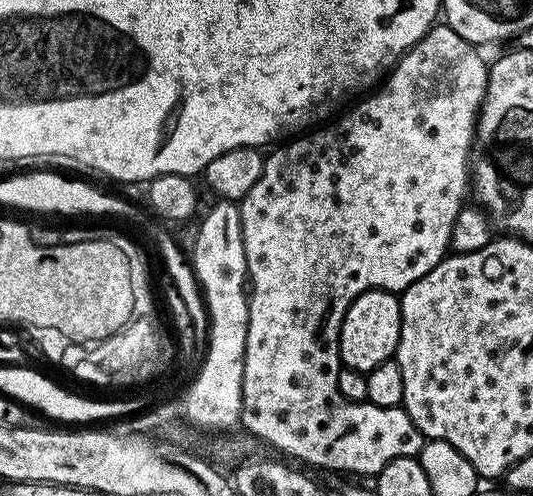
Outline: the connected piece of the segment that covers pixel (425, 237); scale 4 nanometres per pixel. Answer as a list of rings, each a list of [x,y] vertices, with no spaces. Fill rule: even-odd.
[[[434,25],[410,51],[405,52],[398,59],[380,86],[357,101],[362,103],[354,102],[348,108],[350,111],[334,127],[318,126],[300,137],[290,138],[288,142],[281,145],[286,147],[281,147],[270,155],[266,154],[261,176],[239,201],[243,225],[243,249],[249,266],[247,279],[251,284],[251,290],[248,292],[249,324],[243,365],[245,380],[241,398],[240,426],[246,427],[255,438],[262,439],[275,450],[290,455],[290,457],[285,456],[290,460],[298,459],[298,461],[293,460],[298,464],[310,463],[311,466],[322,467],[325,471],[350,471],[353,477],[376,477],[391,461],[399,457],[417,457],[421,454],[423,442],[421,430],[411,421],[404,406],[382,409],[368,401],[352,403],[341,396],[337,384],[343,366],[339,353],[339,333],[347,309],[364,291],[403,292],[412,283],[419,281],[419,277],[435,269],[435,265],[439,265],[450,250],[449,242],[455,217],[459,217],[462,207],[466,206],[468,200],[465,198],[468,195],[470,198],[471,195],[471,156],[477,134],[477,114],[481,111],[481,103],[485,100],[485,90],[489,80],[487,59],[485,63],[484,57],[477,51],[480,50],[463,37],[459,37],[455,29],[447,25]]]

